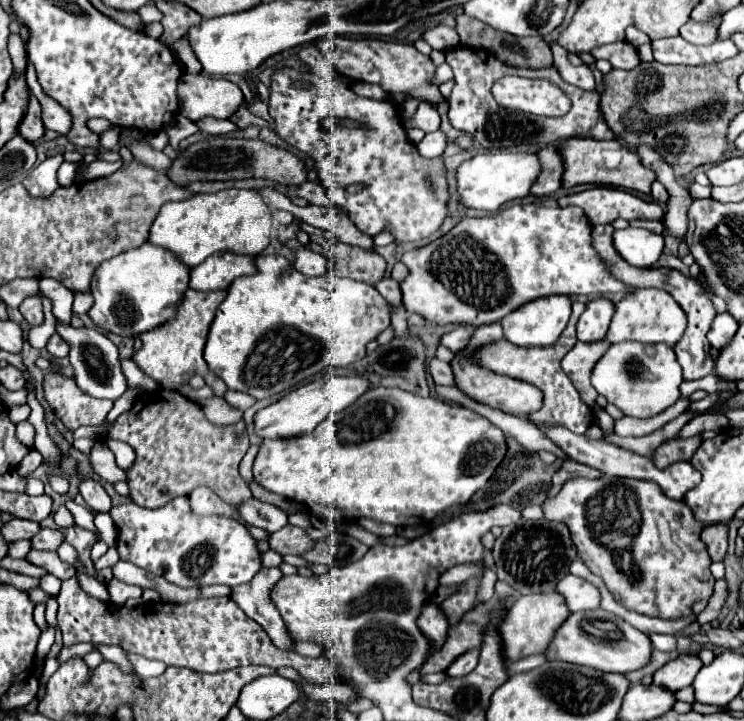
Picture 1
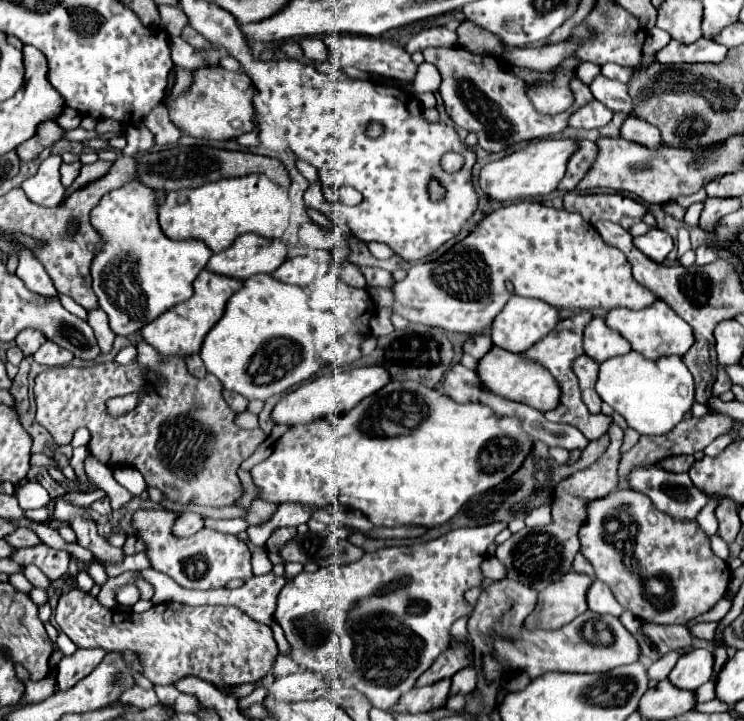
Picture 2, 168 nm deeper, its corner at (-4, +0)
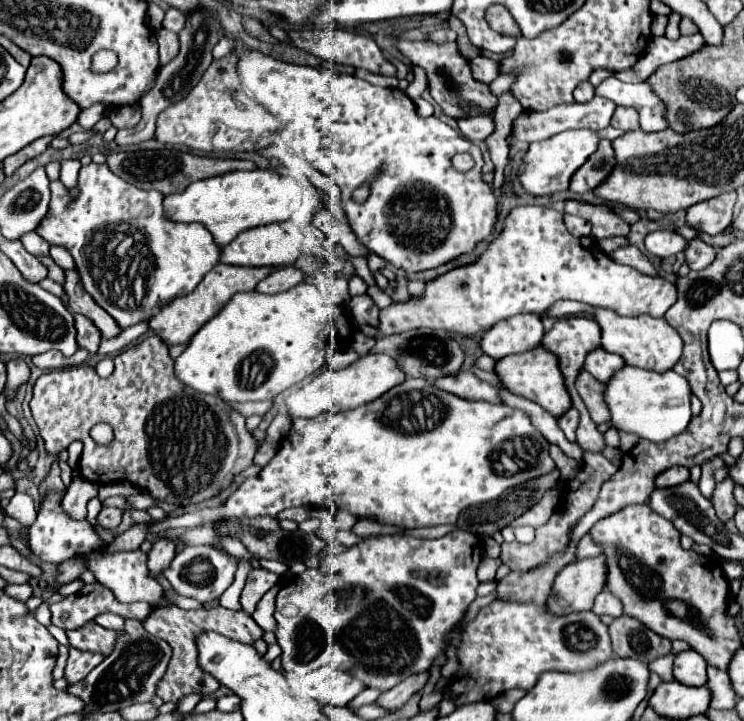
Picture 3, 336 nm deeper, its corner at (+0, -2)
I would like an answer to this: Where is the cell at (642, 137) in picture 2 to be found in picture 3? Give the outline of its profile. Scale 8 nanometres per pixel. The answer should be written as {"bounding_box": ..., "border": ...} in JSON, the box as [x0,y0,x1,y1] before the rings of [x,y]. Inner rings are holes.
{"bounding_box":[612,106,640,132],"border":[[[618,106],[614,116],[612,116],[612,126],[620,128],[624,132],[630,130],[640,130],[640,122],[638,122],[638,112],[634,108],[622,108]]]}

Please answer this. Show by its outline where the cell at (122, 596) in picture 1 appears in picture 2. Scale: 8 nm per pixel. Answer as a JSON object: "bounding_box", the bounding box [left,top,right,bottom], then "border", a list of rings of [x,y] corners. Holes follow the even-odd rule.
{"bounding_box":[116,584,140,606],"border":[[[132,584],[120,586],[120,588],[116,590],[116,602],[118,602],[120,606],[134,606],[138,600],[140,600],[140,592],[138,592],[138,588],[132,586]]]}

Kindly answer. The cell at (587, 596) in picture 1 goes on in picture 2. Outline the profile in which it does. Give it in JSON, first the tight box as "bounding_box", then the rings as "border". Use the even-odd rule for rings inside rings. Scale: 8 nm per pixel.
{"bounding_box":[588,580,624,618],"border":[[[594,580],[594,584],[588,590],[588,608],[592,612],[610,614],[610,616],[616,616],[616,618],[624,612],[624,608],[612,596],[612,590],[604,582],[600,582],[600,580]]]}

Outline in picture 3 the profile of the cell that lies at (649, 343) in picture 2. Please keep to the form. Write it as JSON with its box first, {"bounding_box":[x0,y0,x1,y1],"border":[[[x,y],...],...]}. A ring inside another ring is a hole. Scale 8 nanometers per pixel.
{"bounding_box":[541,300,682,372],"border":[[[564,300],[556,302],[550,310],[541,317],[562,317],[576,315],[582,312],[590,312],[594,320],[602,328],[602,346],[606,350],[620,354],[626,364],[646,368],[646,370],[656,370],[656,372],[666,372],[670,370],[682,356],[682,338],[676,328],[672,328],[666,318],[654,318],[650,314],[636,316],[636,318],[624,318],[608,308],[598,308],[598,306],[589,306],[577,301]]]}

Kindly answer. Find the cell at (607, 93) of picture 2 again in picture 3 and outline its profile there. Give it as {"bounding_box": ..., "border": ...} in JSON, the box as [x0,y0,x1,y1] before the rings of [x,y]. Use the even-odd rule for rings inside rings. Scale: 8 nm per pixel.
{"bounding_box":[596,78,666,132],"border":[[[606,78],[598,88],[596,96],[606,96],[616,106],[630,106],[640,112],[640,126],[644,132],[658,132],[666,128],[664,104],[646,82],[626,84],[616,78]]]}

